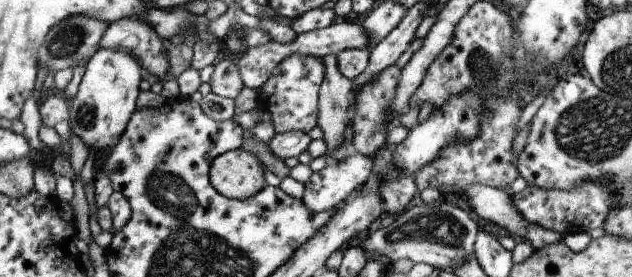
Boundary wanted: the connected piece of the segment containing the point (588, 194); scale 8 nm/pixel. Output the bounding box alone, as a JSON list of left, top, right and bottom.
[513,181,615,235]

